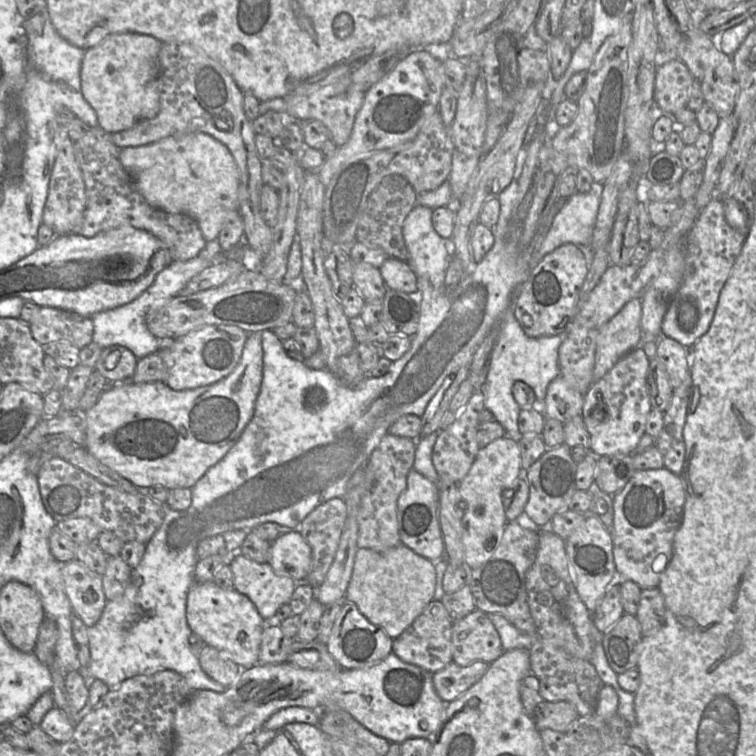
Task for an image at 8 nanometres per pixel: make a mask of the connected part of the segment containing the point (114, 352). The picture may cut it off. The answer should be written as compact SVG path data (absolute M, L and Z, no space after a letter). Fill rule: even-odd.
M112 345L101 349L94 370L110 384L124 383L132 379L137 361L137 357L129 349Z

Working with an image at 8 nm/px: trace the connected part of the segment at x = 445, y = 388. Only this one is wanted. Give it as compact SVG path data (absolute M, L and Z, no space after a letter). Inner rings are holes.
M464 366L455 374L447 377L438 392L431 399L425 413L420 417L422 424L421 438L440 431L442 418L460 385L468 378L469 368L470 366Z

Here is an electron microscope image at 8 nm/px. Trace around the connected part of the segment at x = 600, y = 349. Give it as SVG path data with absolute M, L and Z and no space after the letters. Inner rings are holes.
M634 298L601 329L596 342L594 382L601 379L629 351L641 345L642 301Z

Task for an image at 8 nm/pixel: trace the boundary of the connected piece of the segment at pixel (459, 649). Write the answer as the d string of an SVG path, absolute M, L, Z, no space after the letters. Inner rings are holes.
M475 609L452 624L452 659L461 667L476 661L492 663L504 652L487 613Z

